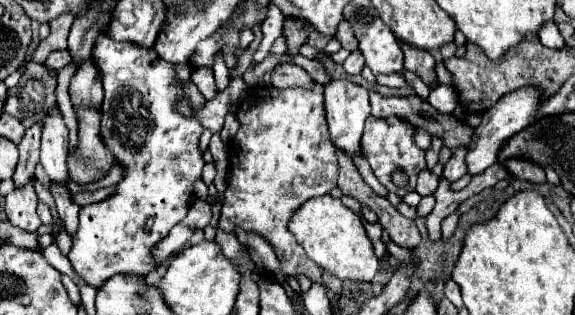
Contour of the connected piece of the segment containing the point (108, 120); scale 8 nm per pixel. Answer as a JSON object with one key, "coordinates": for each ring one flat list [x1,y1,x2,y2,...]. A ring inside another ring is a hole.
{"coordinates":[[100,34,100,38,96,40,96,46,94,46,94,50,92,50,92,58,94,58,96,66,100,66,102,82,104,82,102,132,100,132,100,134,102,134,102,138,104,138,104,144,106,144,108,150,114,154,116,162,124,168,126,174,124,174,124,180,118,184,118,190,116,190,114,196,110,196,108,200,98,202,98,204,88,204,88,206,84,206,84,208,80,210,80,224,78,224,76,234,72,236,72,248,70,248,70,252,68,252,68,260,70,260,70,264,72,264,72,270,74,270,86,284,94,286,94,288,100,288,108,278,112,278,112,276,116,276,116,274,122,274,122,276,142,276,142,278,144,278,146,274,150,274,152,270,156,270,156,266,160,264,160,262,156,262,156,260,152,258,150,252,154,250,154,246,156,246,160,240,164,240,164,238,168,236,168,232,172,230,172,226,176,226,176,222,180,222,180,220,184,218,184,214,188,214,188,206,190,206,190,202,192,202,192,184,194,184,196,180,200,180,200,174,202,174,202,168,204,168,202,152,200,152,200,148,198,148,198,138,200,138,200,134,202,134,204,128,202,128,200,122,194,118,194,114,188,116,188,118,184,118,182,114,176,114,176,110,174,110,176,98,178,98,178,96,188,96,190,102,192,102,192,112,196,112,198,108,202,108,202,106,206,104,206,100,204,100,204,96,198,92,198,88,196,88,192,82,188,82,186,86,178,86,178,84,174,82,174,66,172,66,170,62,160,60,154,50,144,50,144,48,140,48,140,46,132,46,132,42,112,42,106,34]]}

